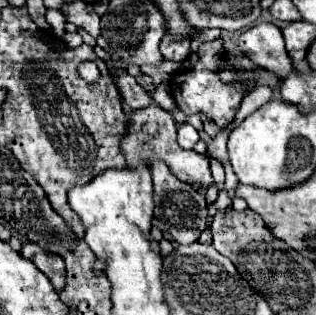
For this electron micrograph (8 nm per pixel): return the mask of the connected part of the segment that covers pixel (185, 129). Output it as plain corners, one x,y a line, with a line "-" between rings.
188,121
180,123
180,127
178,127
178,145
182,149
194,149
194,145
198,143
198,139
200,139
198,131

